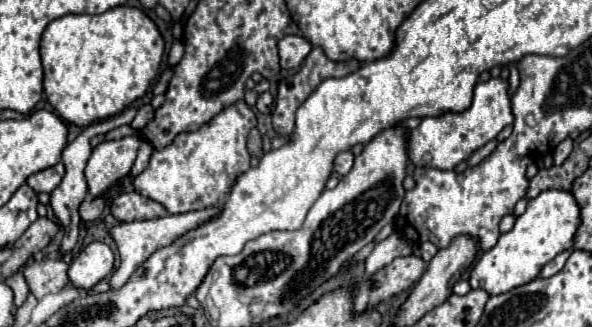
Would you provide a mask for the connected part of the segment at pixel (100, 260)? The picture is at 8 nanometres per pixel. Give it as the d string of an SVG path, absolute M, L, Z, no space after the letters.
M104 242L88 244L70 264L68 278L78 290L92 290L114 270L114 252Z

